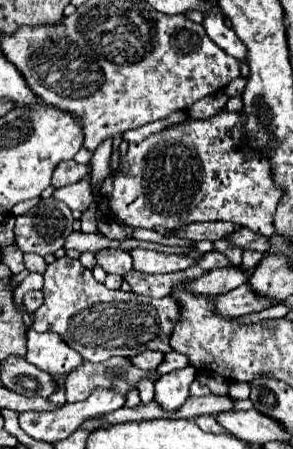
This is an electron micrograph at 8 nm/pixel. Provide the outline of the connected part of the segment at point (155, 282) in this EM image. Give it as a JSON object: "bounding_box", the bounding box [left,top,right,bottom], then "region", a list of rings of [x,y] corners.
{"bounding_box":[125,266,206,298],"region":[[[198,266],[190,267],[184,271],[181,270],[181,272],[173,272],[173,274],[145,274],[145,272],[139,272],[139,270],[131,270],[131,272],[125,274],[125,280],[129,282],[131,290],[135,290],[137,294],[161,298],[161,296],[171,294],[171,288],[173,288],[175,282],[199,278],[206,272]]]}

